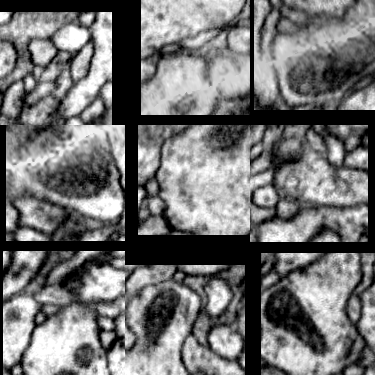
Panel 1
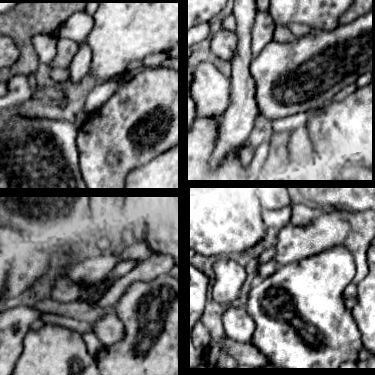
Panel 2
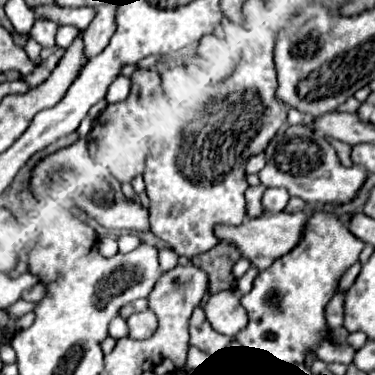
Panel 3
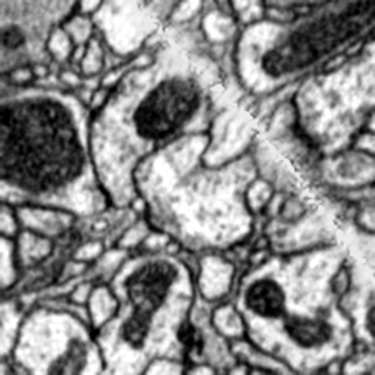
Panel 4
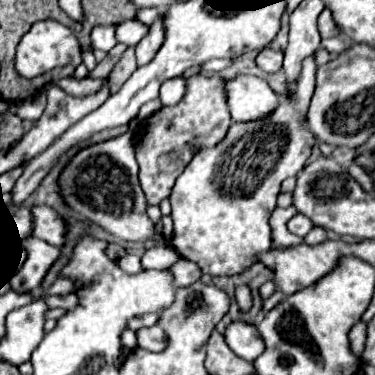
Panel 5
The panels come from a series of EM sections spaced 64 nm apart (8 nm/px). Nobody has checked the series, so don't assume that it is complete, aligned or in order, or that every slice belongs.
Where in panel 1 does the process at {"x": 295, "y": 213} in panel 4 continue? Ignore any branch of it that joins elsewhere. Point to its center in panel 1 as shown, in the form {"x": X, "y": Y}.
{"x": 286, "y": 209}

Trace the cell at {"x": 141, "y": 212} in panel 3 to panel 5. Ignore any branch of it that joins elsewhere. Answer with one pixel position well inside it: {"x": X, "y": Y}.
{"x": 101, "y": 183}

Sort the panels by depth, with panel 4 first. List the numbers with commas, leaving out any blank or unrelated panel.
4, 2, 1, 5, 3

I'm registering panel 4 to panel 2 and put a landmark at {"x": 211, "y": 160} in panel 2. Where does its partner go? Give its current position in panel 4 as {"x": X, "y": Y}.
{"x": 216, "y": 148}

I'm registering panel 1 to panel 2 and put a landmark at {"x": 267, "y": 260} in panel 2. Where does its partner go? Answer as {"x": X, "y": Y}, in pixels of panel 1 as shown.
{"x": 274, "y": 269}

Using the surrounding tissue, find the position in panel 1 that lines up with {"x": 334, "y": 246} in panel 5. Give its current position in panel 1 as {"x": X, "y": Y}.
{"x": 302, "y": 214}

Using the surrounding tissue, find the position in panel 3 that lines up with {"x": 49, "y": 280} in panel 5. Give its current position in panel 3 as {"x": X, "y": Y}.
{"x": 28, "y": 271}

